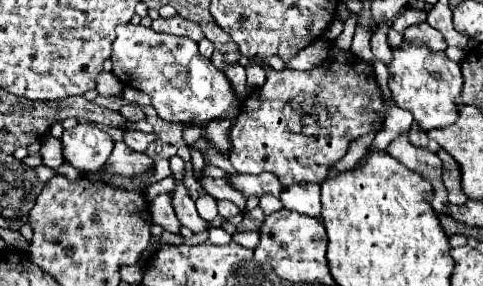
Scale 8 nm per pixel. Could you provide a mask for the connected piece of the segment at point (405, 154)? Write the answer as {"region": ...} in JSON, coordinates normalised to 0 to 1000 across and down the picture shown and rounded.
{"region":[[[843,462],[826,469],[805,510],[801,510],[801,538],[810,538],[818,559],[826,559],[839,587],[872,608],[876,622],[888,622],[892,650],[896,650],[896,734],[905,741],[921,741],[925,720],[925,664],[917,650],[913,629],[913,559],[905,538],[876,524],[867,510],[855,510],[847,497]]]}

